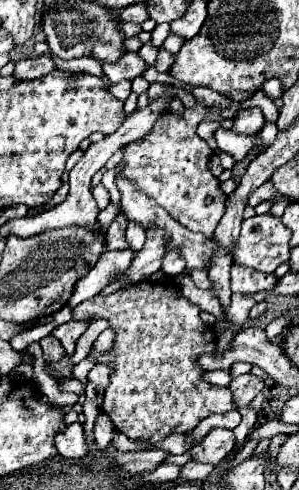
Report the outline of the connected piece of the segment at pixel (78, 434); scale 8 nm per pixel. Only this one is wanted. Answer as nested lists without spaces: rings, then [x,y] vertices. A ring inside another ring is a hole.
[[[71,423],[67,425],[67,431],[59,431],[59,435],[55,435],[55,447],[57,451],[67,457],[67,459],[79,459],[87,453],[87,445],[83,439],[83,427],[81,423]]]

